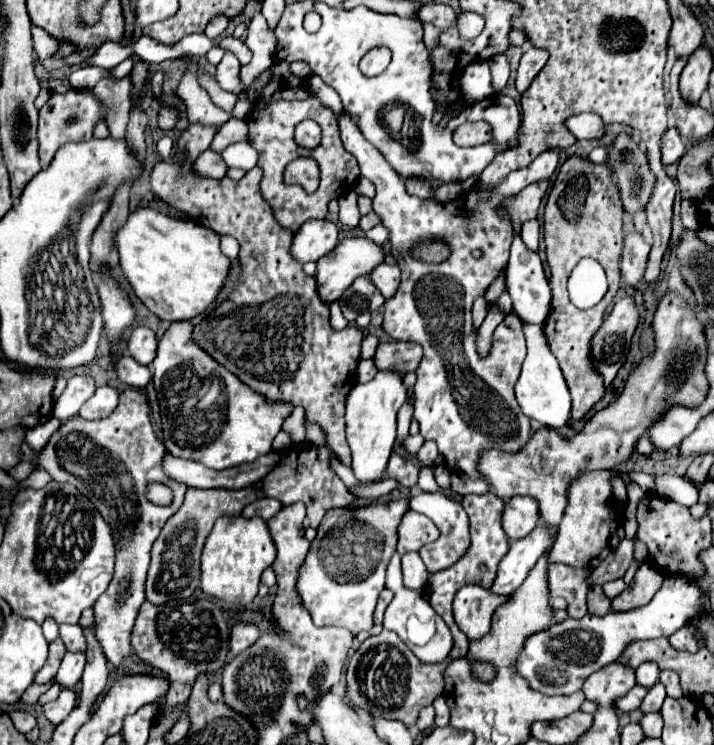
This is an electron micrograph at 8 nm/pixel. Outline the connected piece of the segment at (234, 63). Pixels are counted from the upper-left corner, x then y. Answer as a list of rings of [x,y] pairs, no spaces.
[[[226,52],[226,56],[220,60],[220,64],[216,66],[214,78],[220,88],[224,88],[236,96],[240,96],[244,92],[244,84],[240,82],[240,62],[232,52]]]

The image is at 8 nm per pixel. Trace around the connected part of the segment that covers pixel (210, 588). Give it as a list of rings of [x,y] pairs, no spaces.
[[[242,516],[218,518],[202,550],[200,588],[208,596],[220,598],[236,608],[244,608],[258,594],[260,576],[274,562],[274,558],[276,558],[276,546],[268,532],[268,524],[262,518],[258,516],[250,520]]]

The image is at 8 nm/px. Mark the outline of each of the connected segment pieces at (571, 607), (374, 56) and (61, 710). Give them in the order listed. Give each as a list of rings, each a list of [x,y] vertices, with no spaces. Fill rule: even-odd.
[[[554,562],[548,566],[548,588],[552,596],[562,596],[568,602],[568,616],[582,618],[586,610],[586,592],[590,588],[588,578],[592,568],[574,568]]]
[[[382,46],[381,48],[372,48],[368,54],[364,54],[364,58],[360,60],[360,72],[362,74],[380,74],[385,70],[391,61],[391,51]],[[384,58],[384,60],[382,60]]]
[[[62,688],[60,696],[48,704],[44,704],[44,714],[52,724],[60,724],[78,704],[78,694],[70,688]]]

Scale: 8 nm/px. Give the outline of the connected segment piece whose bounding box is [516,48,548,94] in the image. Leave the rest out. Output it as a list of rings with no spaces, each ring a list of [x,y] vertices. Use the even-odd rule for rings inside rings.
[[[528,48],[520,60],[520,66],[516,70],[516,90],[522,94],[532,80],[536,78],[536,74],[544,68],[548,60],[548,52],[540,50],[540,48]]]

